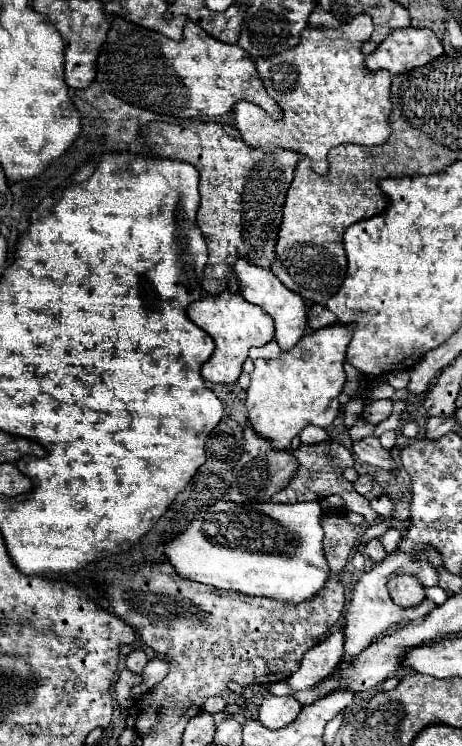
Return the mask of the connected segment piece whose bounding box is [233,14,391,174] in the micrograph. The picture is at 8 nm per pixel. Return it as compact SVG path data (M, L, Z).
M359 14L351 20L351 24L329 30L329 28L311 28L307 26L301 34L299 46L281 52L269 60L257 60L257 70L263 78L263 84L267 88L267 94L279 102L283 108L283 118L273 120L260 106L250 102L239 102L235 106L233 114L237 120L237 128L241 132L241 138L249 148L265 148L265 146L277 146L295 150L297 154L309 156L311 166L317 174L327 174L327 152L339 144L351 142L351 144L363 144L363 146L377 146L387 142L391 136L391 74L387 70L379 70L379 74L371 74L365 68L365 56L361 52L361 46L371 38L373 34L373 22L367 14Z

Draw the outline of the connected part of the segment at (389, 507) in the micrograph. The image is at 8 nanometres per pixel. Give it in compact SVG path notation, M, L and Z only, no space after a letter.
M381 494L381 496L375 496L373 500L371 500L371 508L383 518L383 522L387 522L387 524L391 524L391 518L393 518L393 512L395 512L395 506L393 506L393 502L385 496L385 494Z

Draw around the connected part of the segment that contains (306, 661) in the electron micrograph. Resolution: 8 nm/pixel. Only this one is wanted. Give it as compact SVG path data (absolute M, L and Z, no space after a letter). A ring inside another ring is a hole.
M335 630L327 640L315 644L301 660L301 668L287 680L289 686L293 690L305 690L307 686L313 686L333 674L345 654L343 645L344 634L341 630Z

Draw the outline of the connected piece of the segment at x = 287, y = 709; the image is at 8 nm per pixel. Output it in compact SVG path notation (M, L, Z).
M267 696L257 712L259 722L263 722L263 726L267 726L269 730L279 730L287 724L291 724L297 714L299 714L301 706L293 696Z

